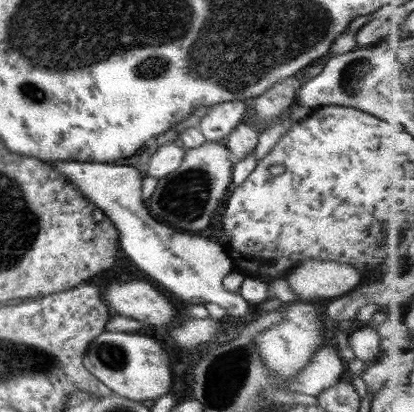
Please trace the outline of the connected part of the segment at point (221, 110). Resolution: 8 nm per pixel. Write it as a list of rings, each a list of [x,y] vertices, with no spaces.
[[[249,101],[221,102],[211,107],[200,120],[198,128],[207,141],[219,141],[226,138],[249,112]]]

